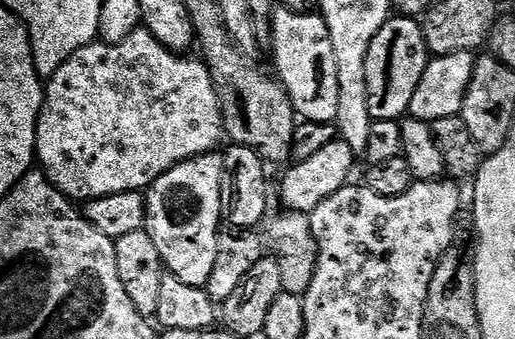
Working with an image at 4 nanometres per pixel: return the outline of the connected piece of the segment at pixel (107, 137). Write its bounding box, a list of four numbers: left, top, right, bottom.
[36,26,220,202]

